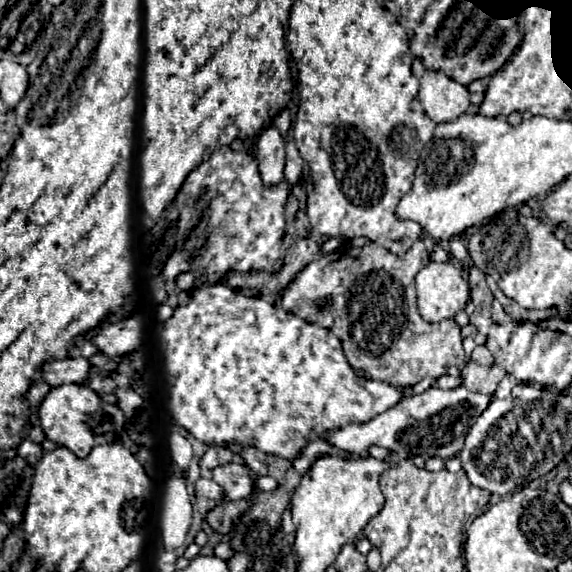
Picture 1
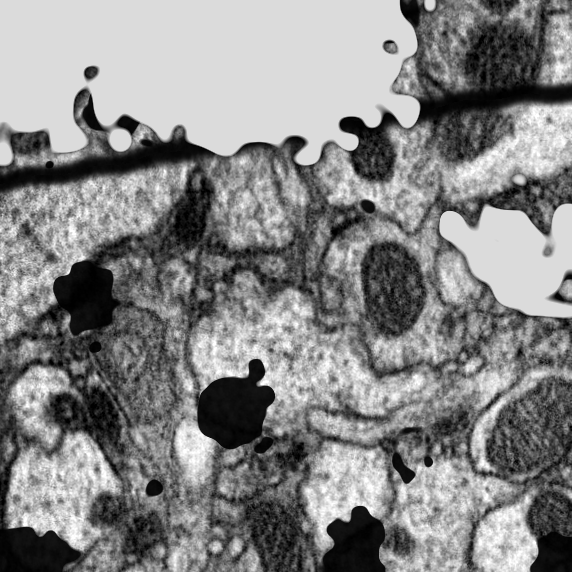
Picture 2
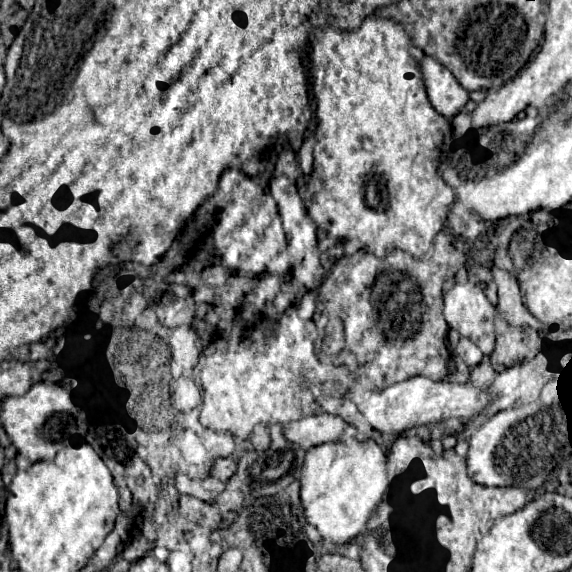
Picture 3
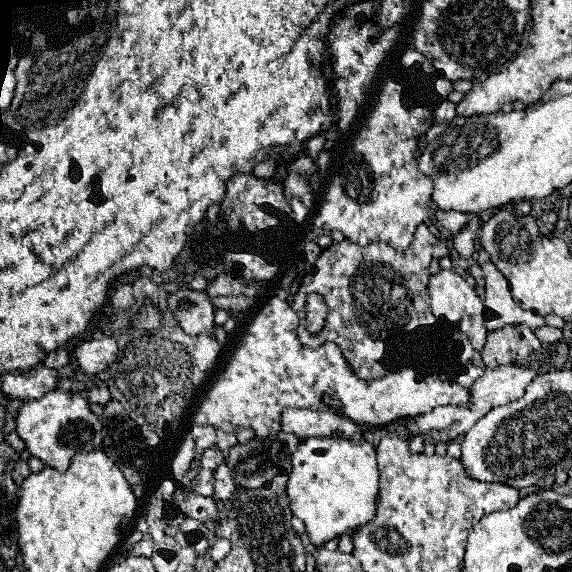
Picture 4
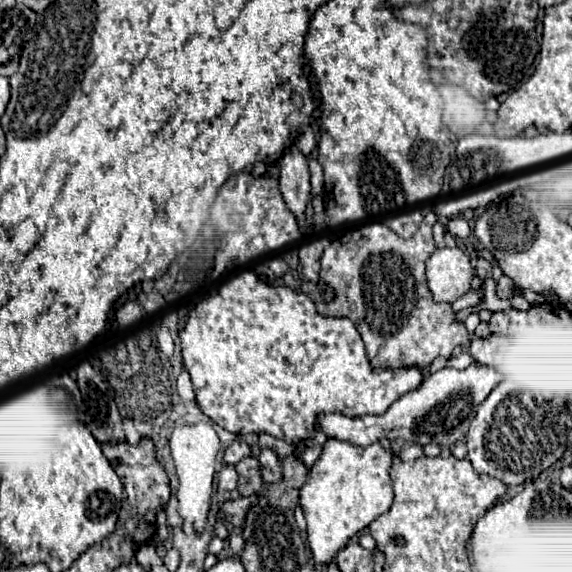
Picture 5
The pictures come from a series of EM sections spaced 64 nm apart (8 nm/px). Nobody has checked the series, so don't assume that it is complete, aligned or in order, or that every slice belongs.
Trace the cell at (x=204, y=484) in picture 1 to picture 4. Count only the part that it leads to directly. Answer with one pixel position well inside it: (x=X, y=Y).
(x=204, y=483)

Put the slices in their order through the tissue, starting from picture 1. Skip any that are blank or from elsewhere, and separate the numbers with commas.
1, 5, 2, 4, 3

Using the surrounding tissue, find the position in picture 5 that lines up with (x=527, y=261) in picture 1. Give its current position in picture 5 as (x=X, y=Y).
(x=530, y=241)

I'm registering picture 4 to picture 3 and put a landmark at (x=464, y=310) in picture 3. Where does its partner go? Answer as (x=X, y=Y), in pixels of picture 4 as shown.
(x=452, y=304)

